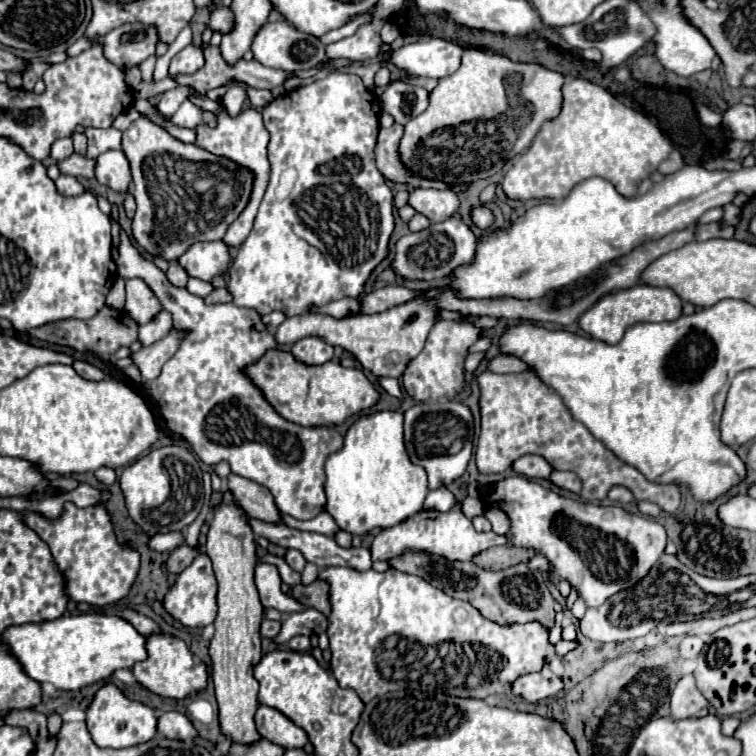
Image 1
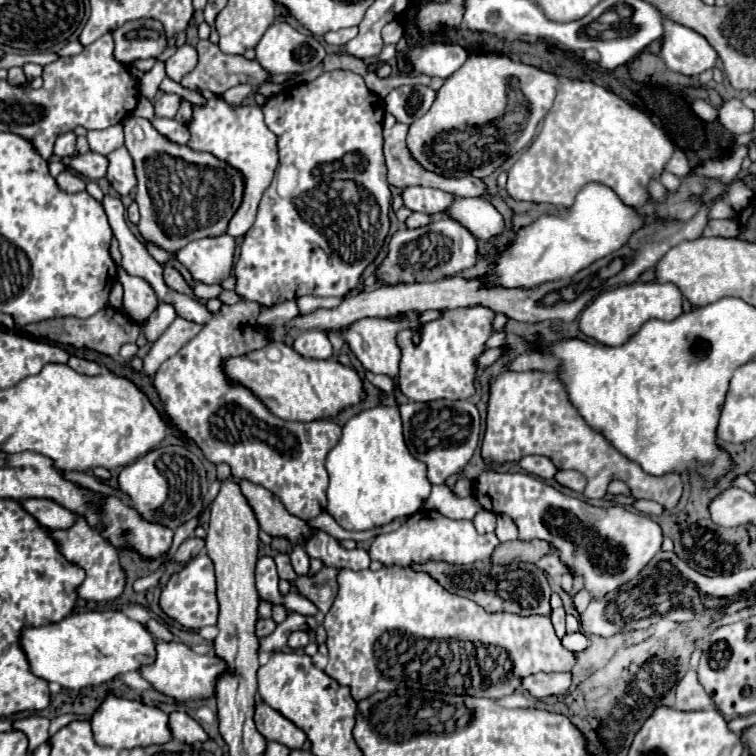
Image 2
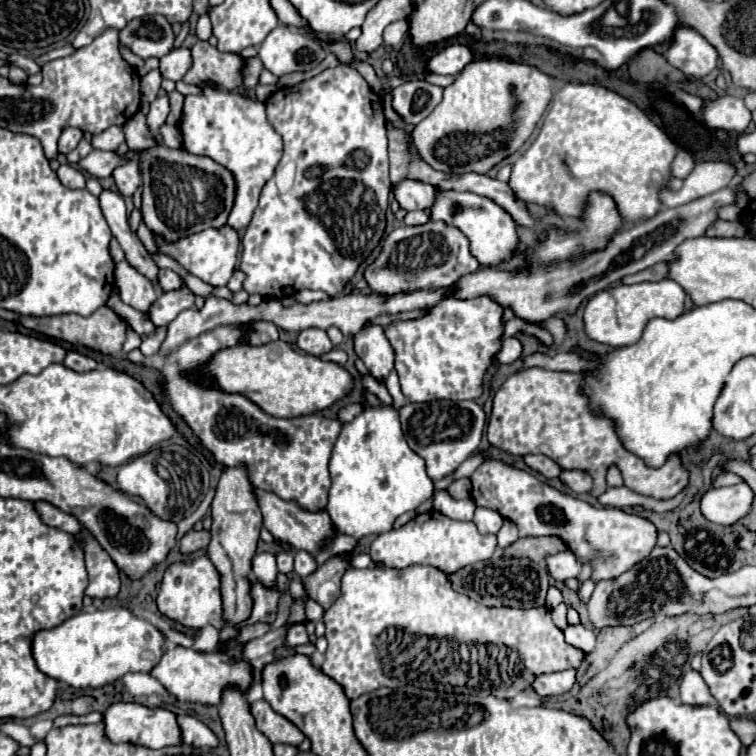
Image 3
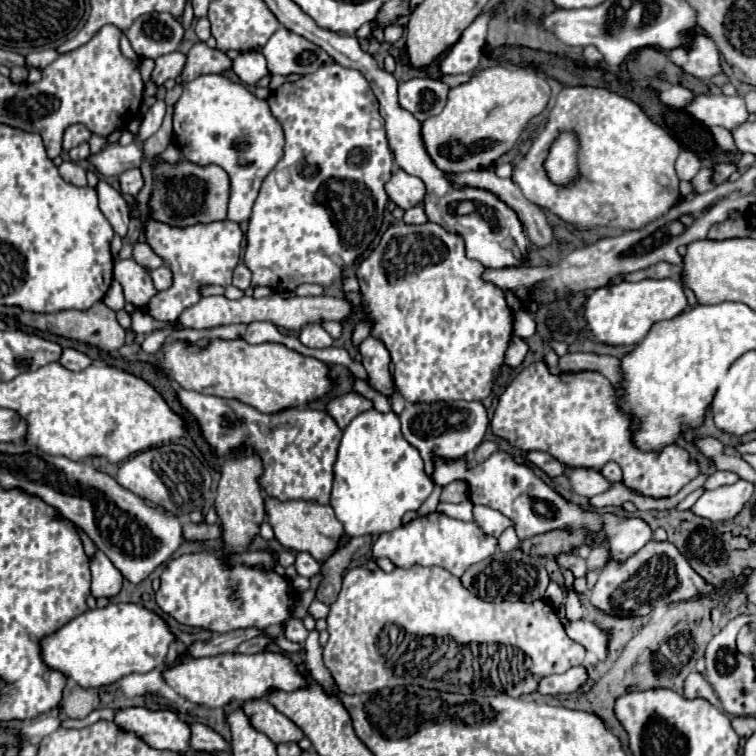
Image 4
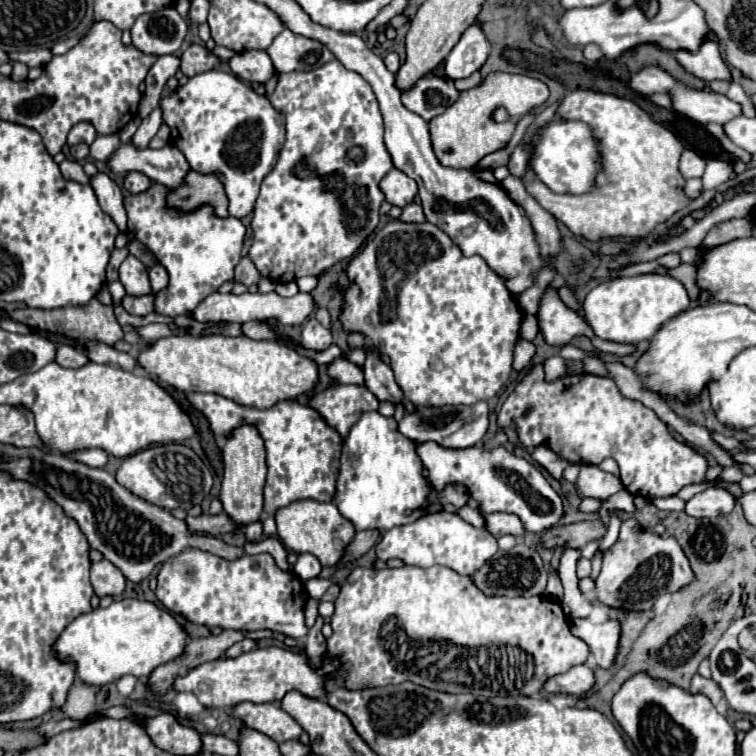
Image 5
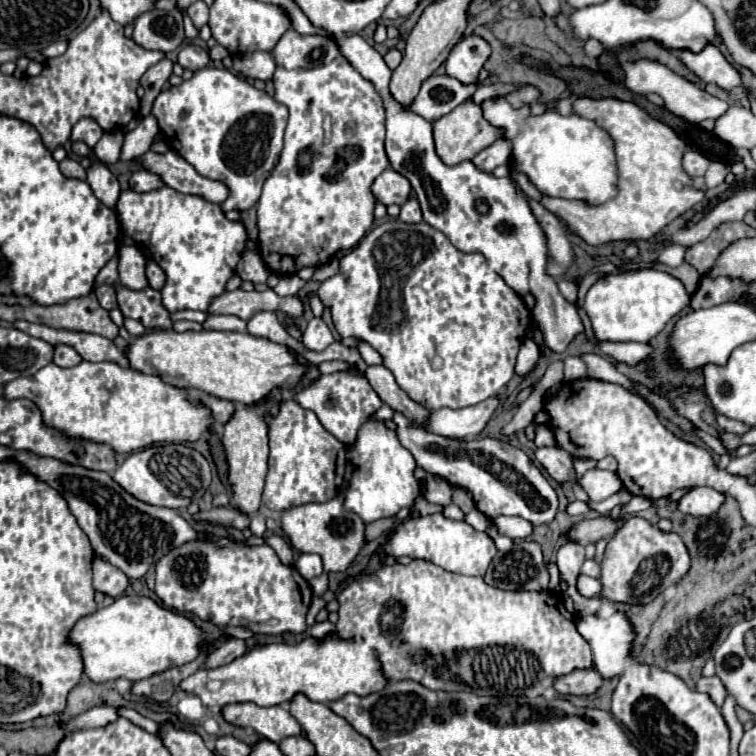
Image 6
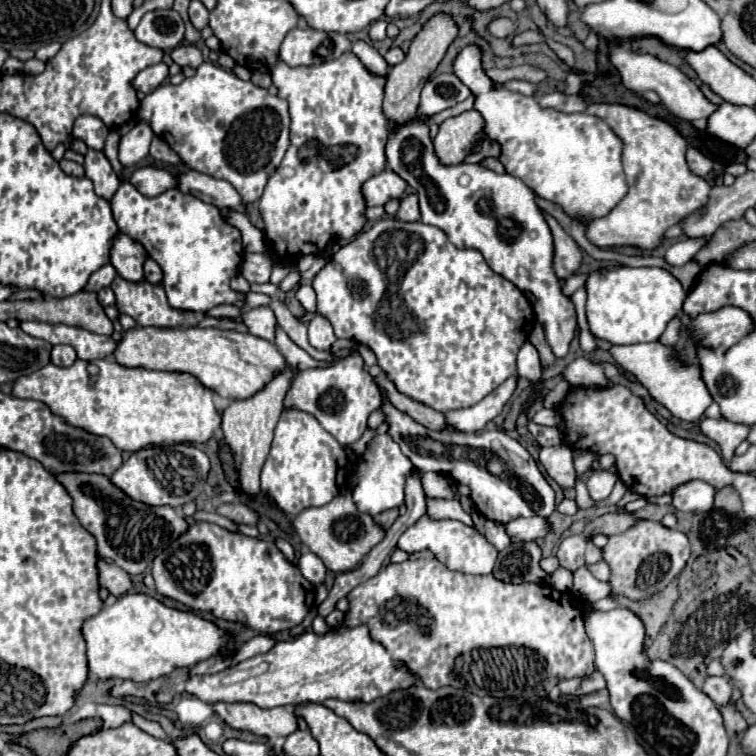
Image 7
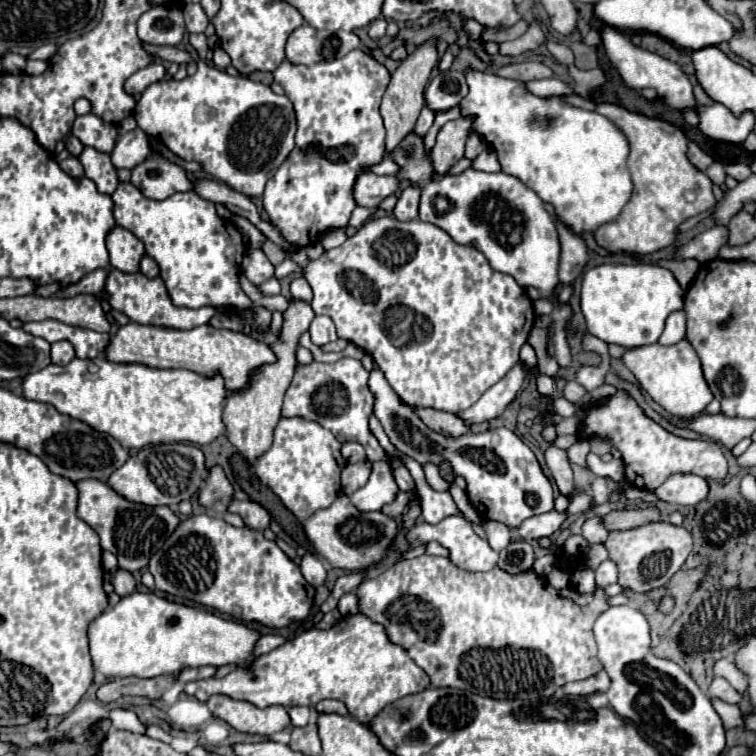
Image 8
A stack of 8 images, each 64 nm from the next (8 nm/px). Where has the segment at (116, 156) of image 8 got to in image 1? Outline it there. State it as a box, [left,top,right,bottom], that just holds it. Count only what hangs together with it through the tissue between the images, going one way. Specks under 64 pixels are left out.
[156,86,194,116]

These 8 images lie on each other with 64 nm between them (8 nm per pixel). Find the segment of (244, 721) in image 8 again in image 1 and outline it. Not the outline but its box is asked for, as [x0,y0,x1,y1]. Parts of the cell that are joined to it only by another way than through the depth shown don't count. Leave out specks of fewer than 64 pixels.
[256,704,308,748]

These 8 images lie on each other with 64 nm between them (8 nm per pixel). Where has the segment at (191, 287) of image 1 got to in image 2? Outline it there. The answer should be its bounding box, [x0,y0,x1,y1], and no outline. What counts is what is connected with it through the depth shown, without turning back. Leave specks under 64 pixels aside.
[192,282,222,300]

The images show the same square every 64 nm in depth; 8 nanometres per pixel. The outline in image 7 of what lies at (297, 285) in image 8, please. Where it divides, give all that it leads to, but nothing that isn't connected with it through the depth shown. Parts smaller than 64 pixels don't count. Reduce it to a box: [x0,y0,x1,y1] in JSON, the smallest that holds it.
[294,284,316,312]

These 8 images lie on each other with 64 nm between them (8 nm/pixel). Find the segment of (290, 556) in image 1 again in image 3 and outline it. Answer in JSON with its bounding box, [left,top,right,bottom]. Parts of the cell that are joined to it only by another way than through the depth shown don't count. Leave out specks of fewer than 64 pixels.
[294,550,318,578]

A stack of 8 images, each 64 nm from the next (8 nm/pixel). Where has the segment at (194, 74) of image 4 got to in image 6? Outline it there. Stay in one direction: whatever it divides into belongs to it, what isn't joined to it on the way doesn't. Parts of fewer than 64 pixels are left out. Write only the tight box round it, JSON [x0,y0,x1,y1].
[178,44,210,72]

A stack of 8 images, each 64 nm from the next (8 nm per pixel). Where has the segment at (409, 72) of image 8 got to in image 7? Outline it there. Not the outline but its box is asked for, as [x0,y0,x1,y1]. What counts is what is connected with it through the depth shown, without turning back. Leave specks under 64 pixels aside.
[382,14,458,130]

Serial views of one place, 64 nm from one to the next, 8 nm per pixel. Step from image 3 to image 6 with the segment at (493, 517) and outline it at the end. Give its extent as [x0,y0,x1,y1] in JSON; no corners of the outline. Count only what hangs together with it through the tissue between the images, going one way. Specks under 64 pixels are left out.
[494,516,534,540]

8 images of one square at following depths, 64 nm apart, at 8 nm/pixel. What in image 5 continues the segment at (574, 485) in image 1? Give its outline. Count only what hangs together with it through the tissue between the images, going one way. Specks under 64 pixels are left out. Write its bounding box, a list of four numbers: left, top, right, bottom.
[578,466,624,500]

